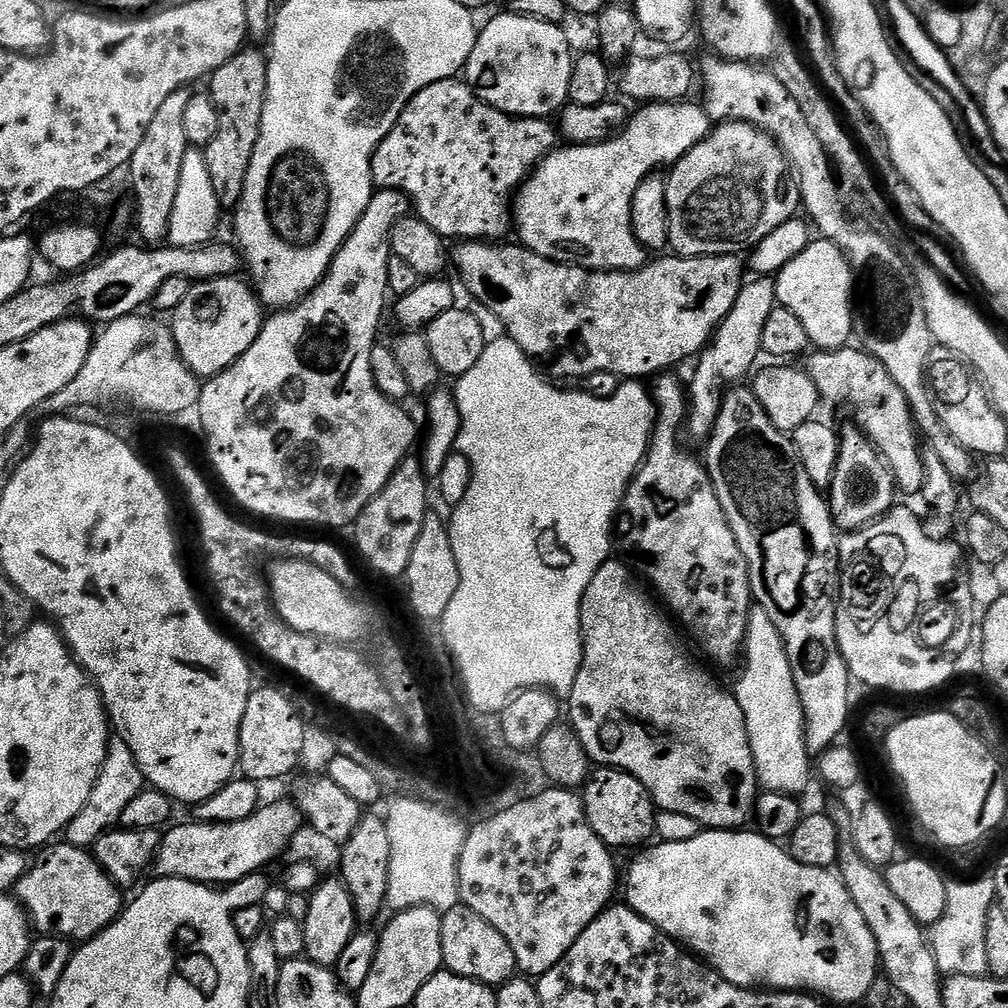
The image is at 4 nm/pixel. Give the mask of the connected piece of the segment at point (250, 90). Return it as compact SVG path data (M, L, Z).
M245 47L234 58L230 58L210 77L210 95L220 112L218 134L214 142L203 149L206 170L210 170L210 182L214 182L214 194L218 194L221 209L232 210L242 198L246 186L246 170L250 170L250 158L254 158L254 146L258 146L262 110L268 89L268 58L263 51Z

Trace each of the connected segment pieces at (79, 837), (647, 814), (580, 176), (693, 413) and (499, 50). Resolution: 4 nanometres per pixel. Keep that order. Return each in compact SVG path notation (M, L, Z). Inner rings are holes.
M111 737L106 762L103 763L102 770L99 772L98 782L95 783L86 806L79 812L78 817L71 821L65 831L67 843L87 848L95 845L102 833L111 831L119 823L123 810L130 806L135 795L142 792L145 786L146 781L134 758L133 751L119 737Z
M597 767L591 773L587 784L582 788L584 813L598 838L613 850L632 848L643 840L653 839L656 830L658 809L652 803L652 796L628 772L621 772L619 768Z
M648 102L640 113L629 119L627 128L601 144L574 144L557 147L532 175L520 185L514 197L514 228L520 231L519 243L560 264L574 264L578 268L591 268L606 272L634 272L644 267L646 249L636 241L632 229L632 203L634 190L642 186L648 176L660 167L678 163L698 142L708 137L714 121L707 110L693 102Z
M752 278L740 289L734 306L730 306L730 314L726 314L723 322L716 327L716 335L695 361L697 364L692 372L692 385L689 383L686 388L689 406L686 417L687 435L689 432L700 442L707 441L712 435L725 392L739 385L743 381L740 379L757 367L756 359L761 359L762 356L762 329L766 327L766 318L770 318L776 307L775 279Z
M507 14L508 16L496 16L488 25L479 29L476 41L474 42L474 50L468 59L468 67L466 69L466 83L469 88L475 92L476 96L490 106L494 106L498 110L502 110L507 116L538 116L541 118L552 118L563 109L564 105L569 103L568 95L570 94L570 74L572 73L572 61L574 59L574 51L568 45L568 40L564 37L564 28L559 24L541 24L539 22L530 22L527 16L517 16L515 14Z

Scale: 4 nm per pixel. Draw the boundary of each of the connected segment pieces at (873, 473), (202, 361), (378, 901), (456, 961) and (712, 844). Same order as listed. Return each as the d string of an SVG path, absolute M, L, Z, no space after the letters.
M841 427L838 435L840 438L838 462L834 466L832 482L826 489L826 499L837 529L841 533L856 533L891 511L896 500L894 498L898 496L898 489L883 456L859 428Z
M235 275L202 280L189 287L186 298L170 314L176 349L197 378L211 378L225 372L258 338L264 329L265 309L251 283L243 284Z
M365 813L354 830L354 834L348 839L348 843L341 847L340 866L341 879L348 885L348 893L354 902L357 921L361 925L368 926L371 920L376 920L380 916L380 911L385 911L388 899L388 883L390 882L390 834L388 833L387 821L380 815Z
M457 906L443 913L440 917L442 926L442 958L444 968L453 972L455 976L465 976L477 980L480 984L499 986L517 975L514 950L510 950L510 942L486 922L474 910Z
M704 830L699 836L690 838L686 842L670 842L669 844L660 842L657 845L657 848L642 853L628 868L627 907L634 909L639 916L649 920L655 928L661 928L677 944L703 960L708 967L718 973L720 979L739 988L802 992L817 998L829 996L836 1004L859 1005L863 1001L871 983L877 978L880 955L876 953L874 934L870 934L870 926L866 926L866 918L862 918L858 906L854 906L846 886L840 881L835 871L802 866L802 862L795 860L792 853L781 847L777 841L767 840L755 830Z

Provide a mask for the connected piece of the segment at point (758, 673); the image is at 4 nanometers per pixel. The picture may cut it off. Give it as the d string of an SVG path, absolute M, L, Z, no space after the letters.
M763 610L753 611L748 617L748 634L742 649L743 664L734 695L742 706L759 787L796 796L808 784L810 763L804 741L804 711L782 638Z

